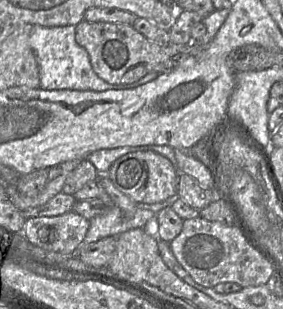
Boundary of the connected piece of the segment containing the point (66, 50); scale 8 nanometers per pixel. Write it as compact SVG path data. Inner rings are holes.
M35 25L29 34L29 44L36 56L40 88L47 90L79 90L79 91L106 91L128 89L145 84L158 74L150 72L138 81L130 84L110 84L102 80L93 70L87 51L80 46L75 39L75 26L66 25L60 27L43 27Z

